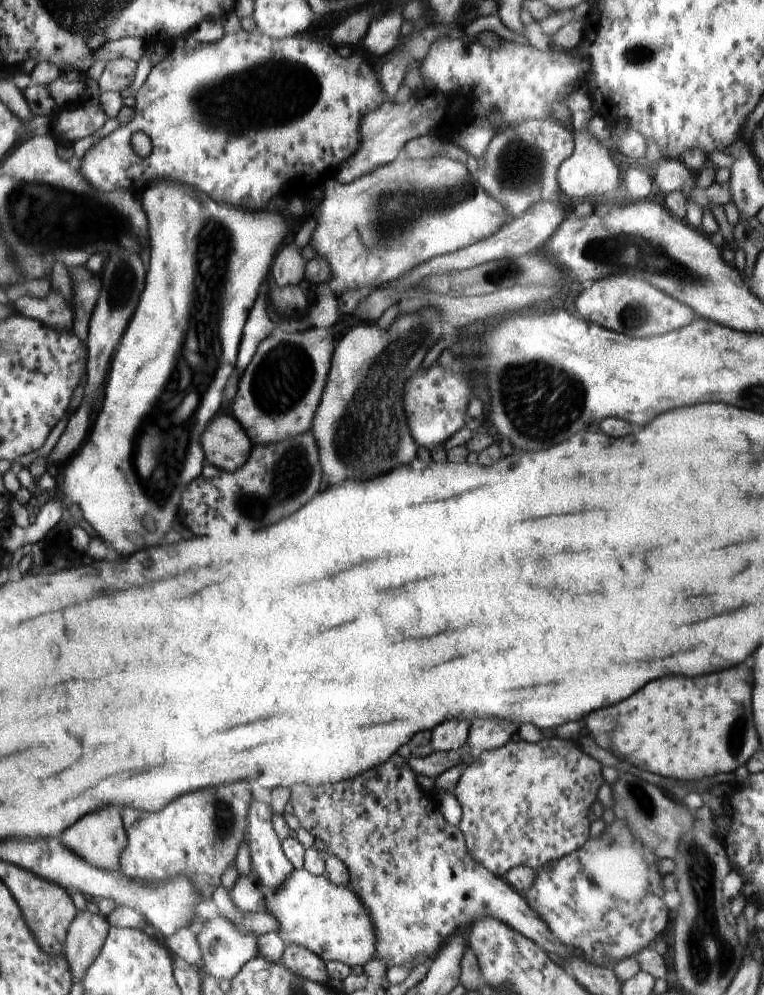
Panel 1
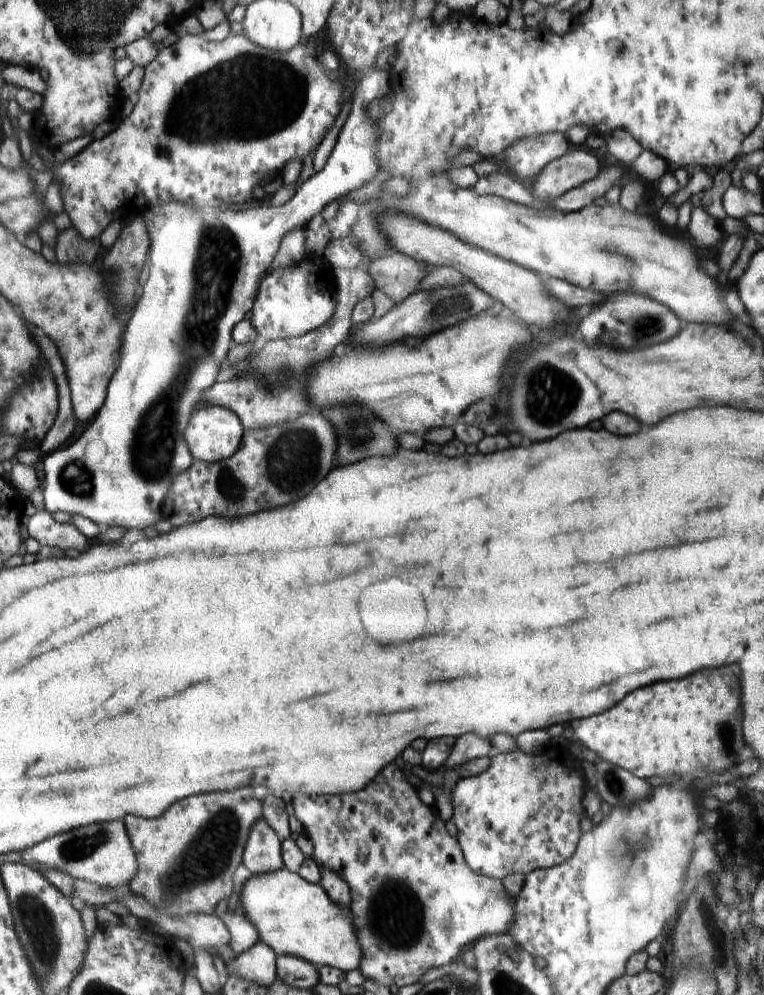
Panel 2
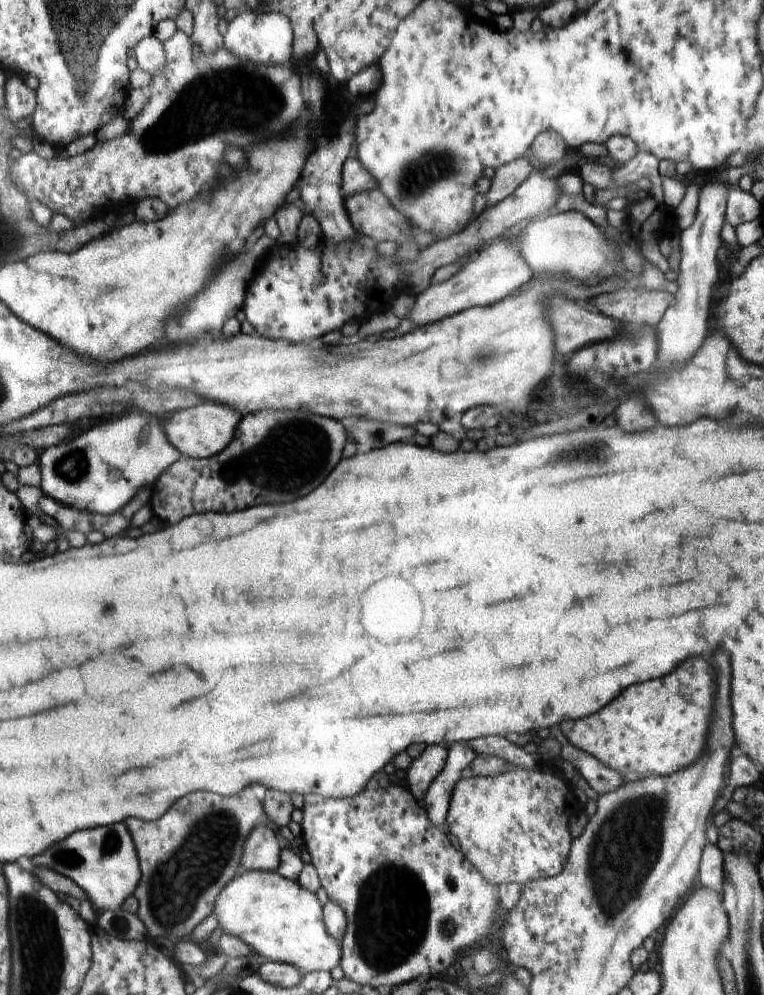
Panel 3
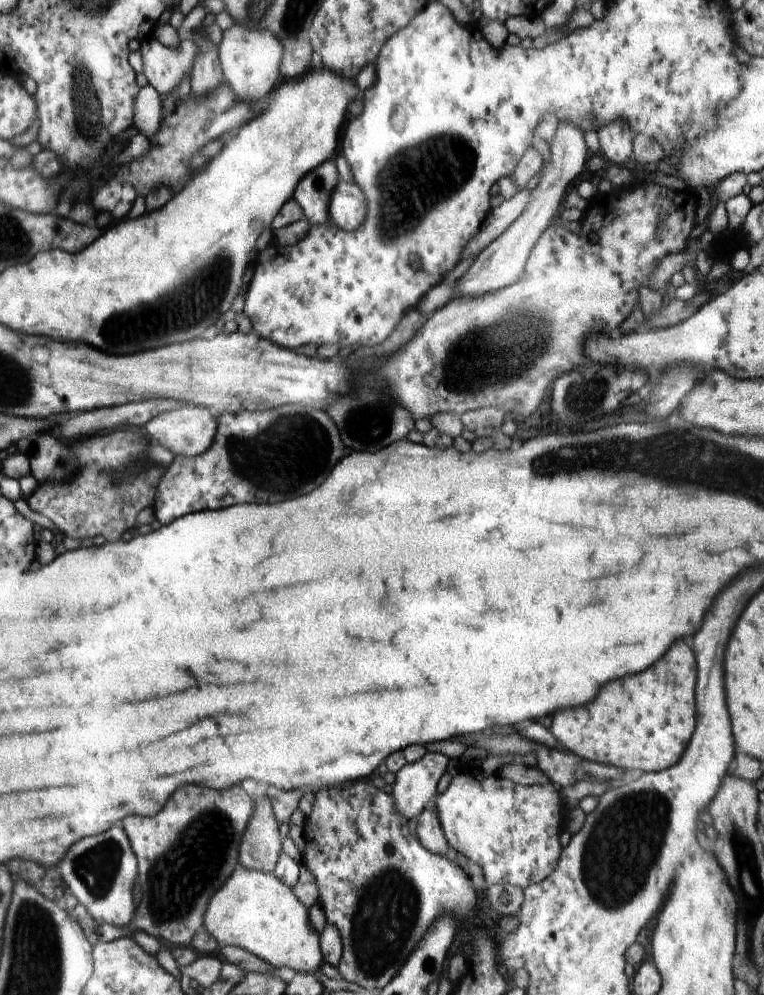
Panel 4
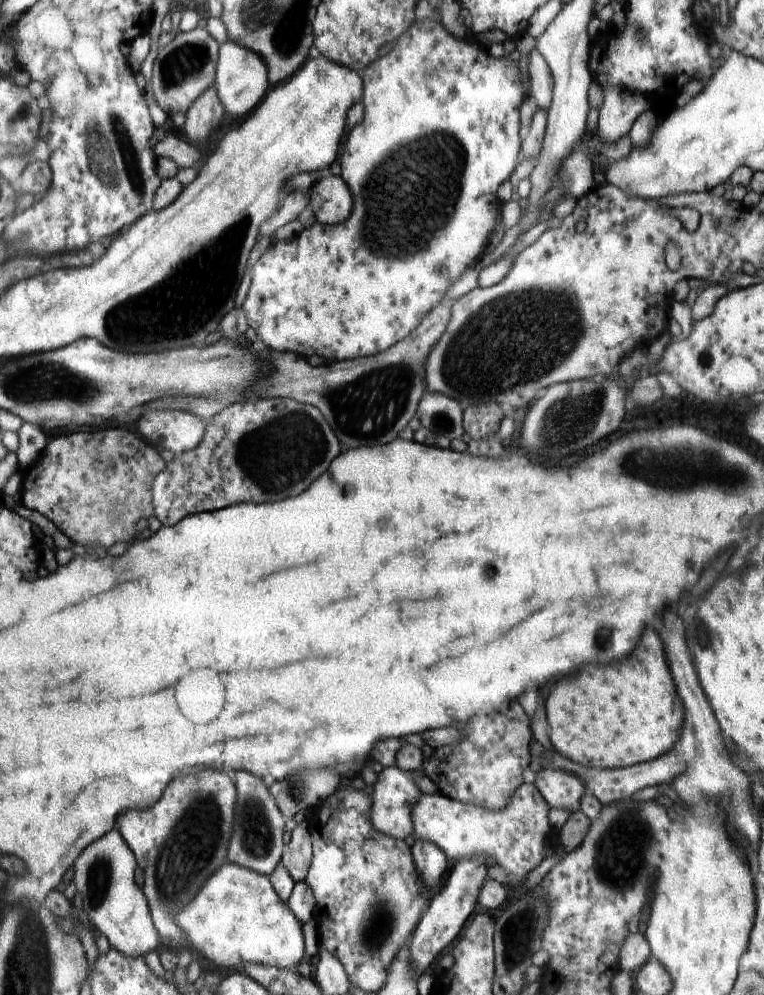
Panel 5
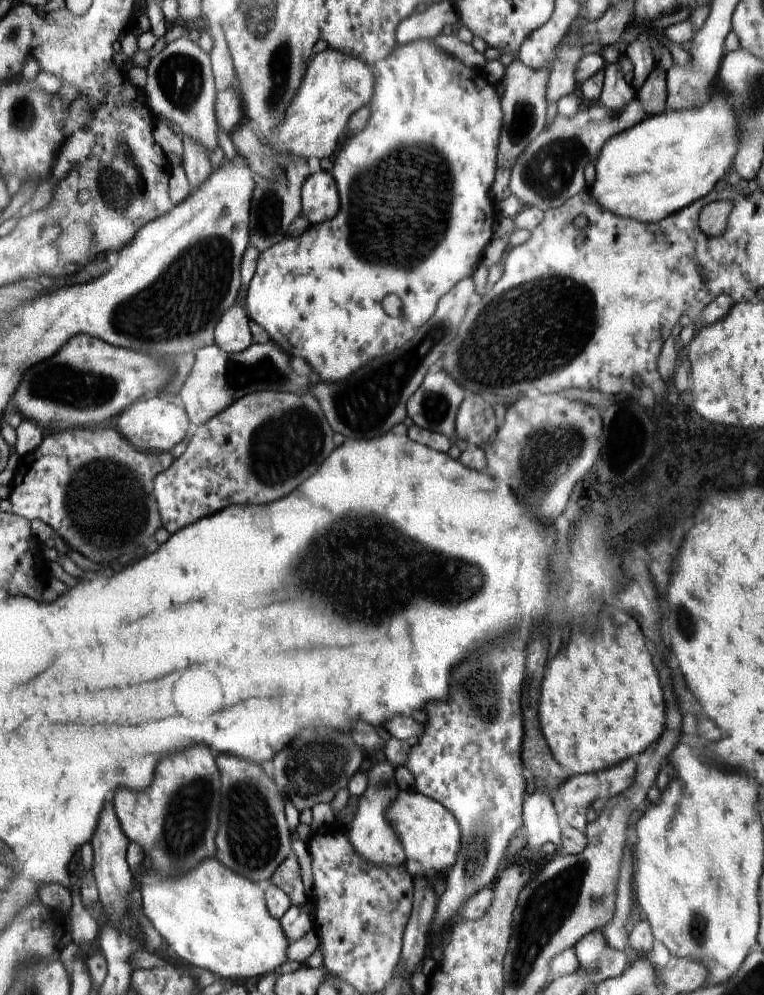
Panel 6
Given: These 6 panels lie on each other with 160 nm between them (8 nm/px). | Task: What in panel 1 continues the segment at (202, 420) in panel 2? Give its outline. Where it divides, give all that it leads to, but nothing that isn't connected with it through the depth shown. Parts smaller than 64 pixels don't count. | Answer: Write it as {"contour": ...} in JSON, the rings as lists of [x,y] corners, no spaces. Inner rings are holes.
{"contour":[[[219,414],[202,436],[202,446],[210,464],[225,471],[244,466],[255,451],[248,432],[235,416]]]}

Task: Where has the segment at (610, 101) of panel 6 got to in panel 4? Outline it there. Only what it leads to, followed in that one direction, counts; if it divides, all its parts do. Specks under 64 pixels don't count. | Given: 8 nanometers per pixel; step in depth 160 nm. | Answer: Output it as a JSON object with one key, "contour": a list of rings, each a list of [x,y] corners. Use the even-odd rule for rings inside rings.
{"contour":[[[614,121],[597,130],[599,143],[610,164],[629,165],[633,153],[632,130],[626,122]]]}

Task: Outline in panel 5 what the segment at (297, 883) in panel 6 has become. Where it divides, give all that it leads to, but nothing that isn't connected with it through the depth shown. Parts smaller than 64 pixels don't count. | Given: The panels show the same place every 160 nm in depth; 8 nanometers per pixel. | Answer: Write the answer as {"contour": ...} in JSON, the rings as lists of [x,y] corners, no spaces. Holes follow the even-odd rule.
{"contour":[[[303,822],[292,831],[290,843],[280,864],[287,869],[295,883],[302,882],[306,878],[312,855],[311,834],[306,822]]]}

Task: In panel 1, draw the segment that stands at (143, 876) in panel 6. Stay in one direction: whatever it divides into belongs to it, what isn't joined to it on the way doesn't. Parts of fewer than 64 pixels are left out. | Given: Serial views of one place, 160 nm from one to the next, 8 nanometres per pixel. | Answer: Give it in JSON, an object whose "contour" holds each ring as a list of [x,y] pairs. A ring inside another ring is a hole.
{"contour":[[[296,869],[290,878],[286,880],[281,889],[277,891],[264,890],[266,909],[277,920],[277,933],[286,943],[292,943],[307,949],[312,949],[320,955],[324,962],[338,961],[347,964],[349,967],[364,966],[369,960],[375,958],[377,952],[376,928],[364,902],[353,888],[340,886],[324,875],[316,876],[310,874],[306,869]]]}

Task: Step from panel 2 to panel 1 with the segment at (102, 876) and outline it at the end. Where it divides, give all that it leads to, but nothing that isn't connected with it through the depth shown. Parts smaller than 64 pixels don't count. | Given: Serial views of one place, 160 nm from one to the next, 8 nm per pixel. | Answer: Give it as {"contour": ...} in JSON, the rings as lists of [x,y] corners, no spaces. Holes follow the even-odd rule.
{"contour":[[[104,808],[104,810],[98,810],[94,814],[88,814],[86,818],[82,818],[82,822],[78,822],[78,826],[74,826],[74,830],[66,830],[66,834],[62,834],[60,842],[64,842],[66,847],[76,852],[92,866],[116,875],[121,870],[121,856],[127,845],[127,834],[118,810]]]}

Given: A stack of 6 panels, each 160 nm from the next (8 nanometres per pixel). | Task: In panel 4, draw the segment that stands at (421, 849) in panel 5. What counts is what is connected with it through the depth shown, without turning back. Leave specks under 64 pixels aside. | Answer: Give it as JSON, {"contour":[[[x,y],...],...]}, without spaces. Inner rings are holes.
{"contour":[[[437,796],[430,800],[426,808],[417,816],[413,822],[414,830],[420,838],[420,842],[428,848],[430,852],[437,855],[446,856],[449,844],[439,823],[439,818],[435,809]]]}

